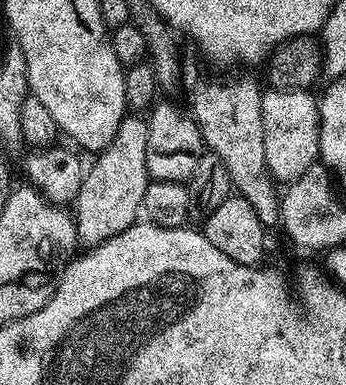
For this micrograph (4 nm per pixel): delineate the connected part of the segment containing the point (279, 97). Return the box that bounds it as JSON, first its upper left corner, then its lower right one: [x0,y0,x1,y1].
[262,88,320,181]

